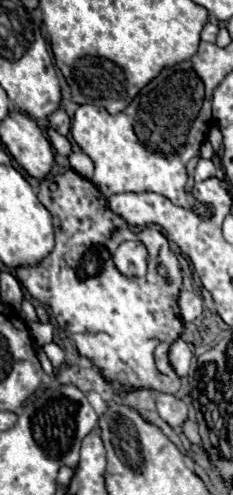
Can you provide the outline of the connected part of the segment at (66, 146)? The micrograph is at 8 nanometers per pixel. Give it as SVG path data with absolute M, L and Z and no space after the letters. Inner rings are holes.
M46 127L46 133L48 133L48 137L50 137L50 141L52 141L52 145L56 147L56 151L60 153L60 155L70 155L72 153L72 147L70 147L70 141L66 139L66 137L62 137L58 131L54 131L52 127Z

